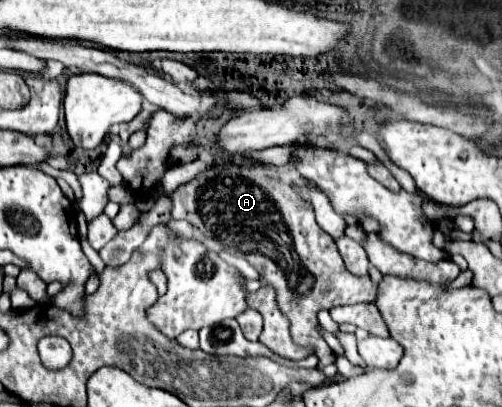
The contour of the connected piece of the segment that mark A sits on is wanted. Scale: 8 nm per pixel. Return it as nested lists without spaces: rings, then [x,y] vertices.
[[[215,163],[203,169],[189,183],[179,185],[171,193],[165,193],[165,197],[169,197],[171,201],[171,219],[187,219],[199,231],[203,231],[205,237],[217,239],[227,251],[237,251],[245,255],[245,259],[261,273],[263,281],[275,287],[277,303],[291,321],[293,341],[297,345],[315,349],[315,355],[319,357],[319,369],[327,363],[333,363],[333,351],[317,331],[319,309],[331,309],[337,305],[375,303],[377,285],[371,281],[369,275],[357,277],[345,269],[335,241],[323,229],[319,229],[315,213],[311,211],[311,203],[303,199],[293,185],[285,183],[273,167],[263,163]]]

